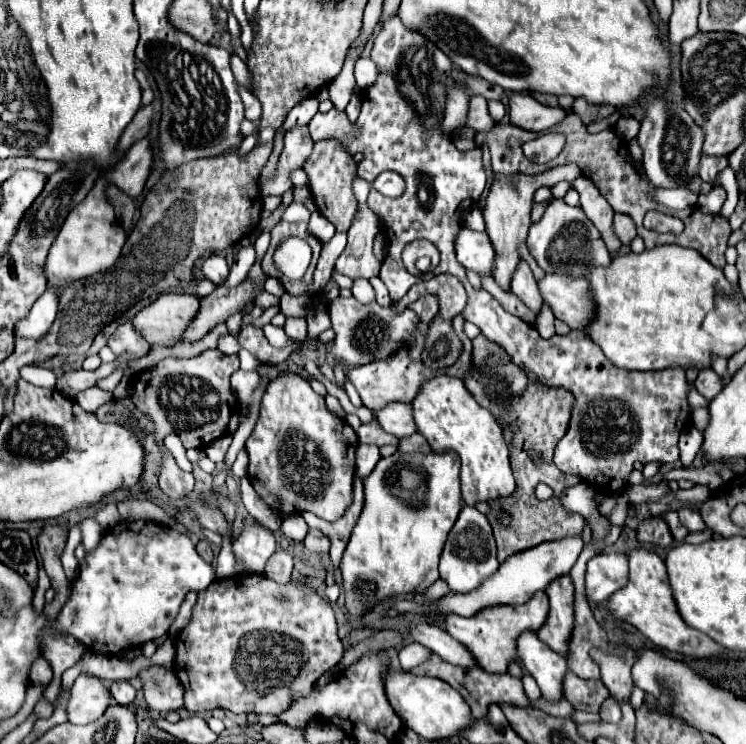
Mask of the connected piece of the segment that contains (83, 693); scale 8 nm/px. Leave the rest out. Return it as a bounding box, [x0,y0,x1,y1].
[66,675,110,725]

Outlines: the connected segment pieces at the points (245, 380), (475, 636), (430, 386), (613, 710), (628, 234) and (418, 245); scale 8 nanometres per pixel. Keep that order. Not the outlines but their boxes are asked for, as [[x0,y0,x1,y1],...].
[[232,369,260,405],[444,591,548,673],[412,375,516,505],[599,698,622,724],[612,213,636,245],[402,241,440,275]]

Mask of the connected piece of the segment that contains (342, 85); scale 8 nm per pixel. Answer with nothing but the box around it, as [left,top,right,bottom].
[330,45,364,111]

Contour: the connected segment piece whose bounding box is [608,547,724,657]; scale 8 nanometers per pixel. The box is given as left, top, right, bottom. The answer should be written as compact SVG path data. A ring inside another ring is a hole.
M644 547L628 549L628 559L630 559L630 581L626 583L626 587L618 589L608 599L608 611L616 621L630 623L644 637L648 637L654 645L676 651L676 653L696 655L696 657L710 657L710 655L718 655L718 653L724 651L710 637L706 637L704 633L688 627L682 621L682 617L676 609L676 603L672 599L672 589L670 589L668 577L666 577L664 561L654 551L644 549Z

